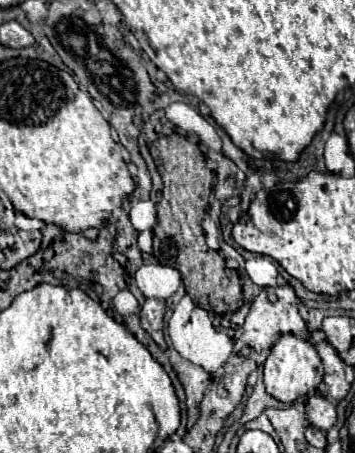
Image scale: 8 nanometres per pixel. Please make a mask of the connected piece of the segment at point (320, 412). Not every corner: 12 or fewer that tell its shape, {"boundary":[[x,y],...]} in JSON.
{"boundary":[[310,396],[306,416],[326,432],[336,424],[336,408],[324,396]]}

